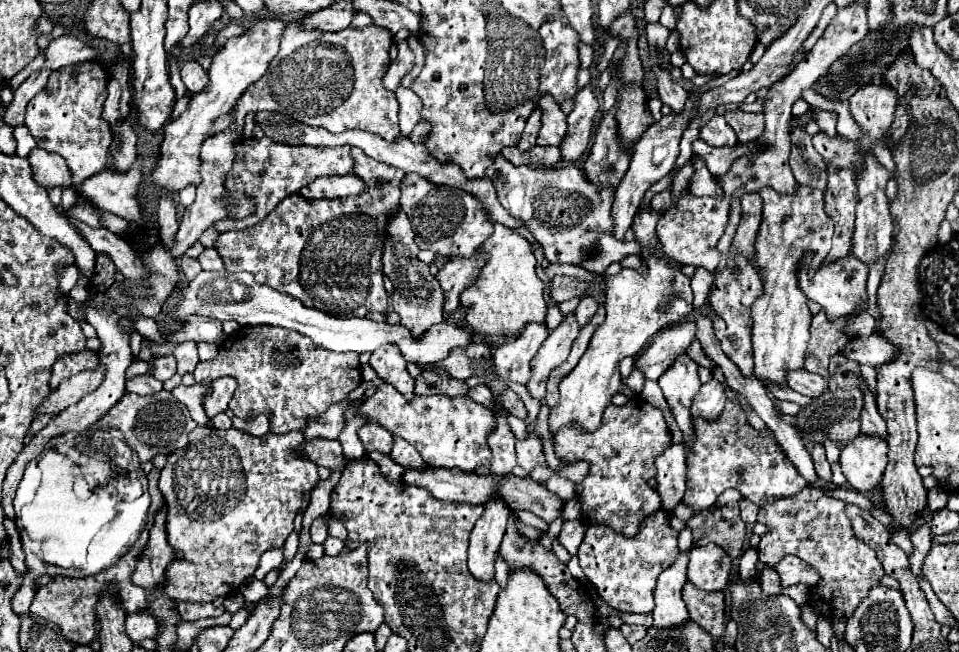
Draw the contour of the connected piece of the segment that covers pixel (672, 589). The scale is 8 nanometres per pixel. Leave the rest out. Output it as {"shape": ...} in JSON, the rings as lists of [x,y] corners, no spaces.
{"shape":[[[679,553],[677,561],[669,569],[665,569],[657,579],[655,609],[651,613],[655,619],[653,627],[657,629],[673,629],[689,621],[689,613],[681,597],[681,589],[687,581],[687,563],[689,555]]]}

